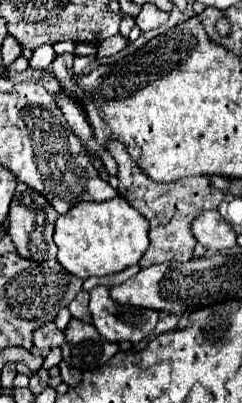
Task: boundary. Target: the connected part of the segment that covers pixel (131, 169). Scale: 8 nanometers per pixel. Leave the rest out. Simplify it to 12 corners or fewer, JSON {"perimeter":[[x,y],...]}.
{"perimeter":[[109,140],[119,194],[151,224],[139,266],[193,258],[191,220],[217,208],[209,176],[157,184]]}

